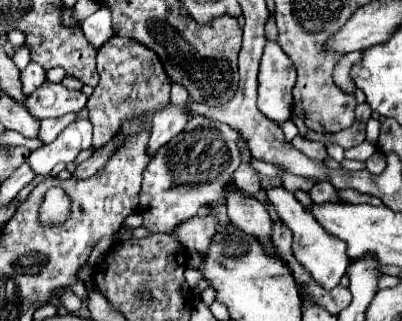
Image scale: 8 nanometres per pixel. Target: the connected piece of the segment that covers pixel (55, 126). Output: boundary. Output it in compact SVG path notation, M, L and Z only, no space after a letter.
M67 114L67 116L61 116L61 118L53 118L53 120L41 120L37 138L39 138L43 144L53 142L53 140L57 138L57 134L59 134L67 124L71 124L71 120L75 120L75 114Z

